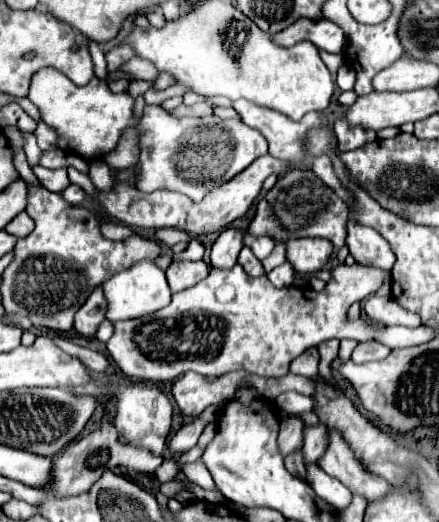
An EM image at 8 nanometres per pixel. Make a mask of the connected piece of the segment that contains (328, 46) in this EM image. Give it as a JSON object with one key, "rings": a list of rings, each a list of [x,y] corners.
{"rings":[[[300,19],[292,23],[292,27],[276,33],[274,41],[282,47],[292,47],[298,41],[312,41],[318,49],[324,49],[328,53],[344,53],[346,47],[344,31],[328,19]]]}

